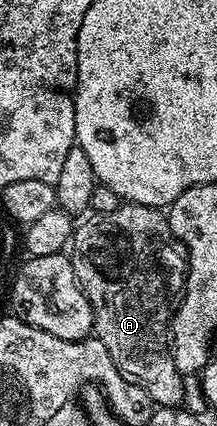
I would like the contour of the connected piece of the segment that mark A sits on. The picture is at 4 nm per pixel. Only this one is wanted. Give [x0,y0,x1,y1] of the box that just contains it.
[69,202,188,408]

